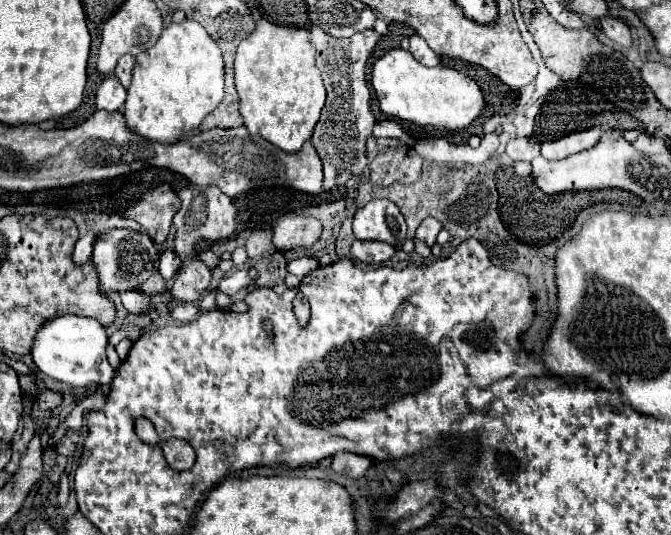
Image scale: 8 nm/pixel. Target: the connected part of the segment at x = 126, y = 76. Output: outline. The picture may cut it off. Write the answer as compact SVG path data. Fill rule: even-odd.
M126 54L126 56L122 56L122 58L118 60L118 66L116 66L116 70L114 70L114 72L116 72L116 76L118 76L118 80L122 82L122 86L124 86L124 88L128 88L128 86L130 86L134 64L136 64L136 58L134 58L134 56L130 56L130 54Z

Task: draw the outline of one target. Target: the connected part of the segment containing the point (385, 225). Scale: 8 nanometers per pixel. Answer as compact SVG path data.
M370 200L354 214L352 230L358 240L380 240L400 246L406 236L406 222L394 202Z

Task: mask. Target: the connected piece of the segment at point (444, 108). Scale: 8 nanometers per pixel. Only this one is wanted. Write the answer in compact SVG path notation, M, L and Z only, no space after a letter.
M390 50L376 60L372 68L372 88L386 116L420 126L434 126L438 130L464 130L486 108L482 90L474 80L454 68L426 68L408 50Z

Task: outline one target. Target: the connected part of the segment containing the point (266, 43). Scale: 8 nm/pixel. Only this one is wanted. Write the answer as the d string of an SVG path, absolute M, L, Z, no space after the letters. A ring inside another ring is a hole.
M266 18L256 22L252 34L236 50L234 72L244 126L284 152L298 152L310 140L326 102L326 88L314 64L314 54L310 30L278 26Z

